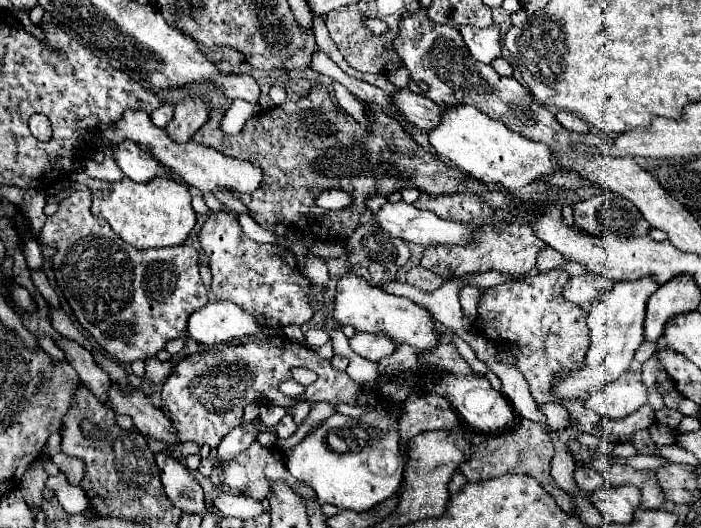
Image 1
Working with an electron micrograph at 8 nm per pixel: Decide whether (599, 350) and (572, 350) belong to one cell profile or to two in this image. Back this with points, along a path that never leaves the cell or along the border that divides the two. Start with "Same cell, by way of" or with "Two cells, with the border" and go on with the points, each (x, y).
Two cells, with the border (554, 402), (550, 391), (554, 377), (560, 371), (577, 370), (577, 368), (583, 366), (583, 360), (590, 346), (590, 332), (587, 326), (588, 311)

